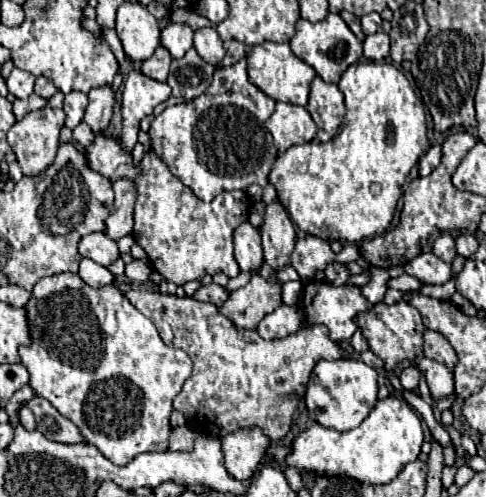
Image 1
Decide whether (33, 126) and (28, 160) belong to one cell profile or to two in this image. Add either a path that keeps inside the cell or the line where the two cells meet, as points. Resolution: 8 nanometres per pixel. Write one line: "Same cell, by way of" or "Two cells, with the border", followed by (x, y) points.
Same cell, by way of (41, 158)

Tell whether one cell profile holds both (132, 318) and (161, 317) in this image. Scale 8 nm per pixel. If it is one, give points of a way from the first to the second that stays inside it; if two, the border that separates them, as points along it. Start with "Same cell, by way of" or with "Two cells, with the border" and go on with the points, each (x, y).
Two cells, with the border (125, 292), (131, 304), (153, 322), (165, 344), (180, 348), (191, 357), (193, 363), (191, 377), (183, 384), (183, 389), (177, 395)

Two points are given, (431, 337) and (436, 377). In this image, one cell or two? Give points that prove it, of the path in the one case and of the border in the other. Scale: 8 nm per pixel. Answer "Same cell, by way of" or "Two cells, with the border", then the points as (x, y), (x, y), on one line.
Two cells, with the border (424, 357), (433, 359), (435, 362), (440, 362), (442, 365), (446, 366), (446, 369), (451, 369), (453, 371)

